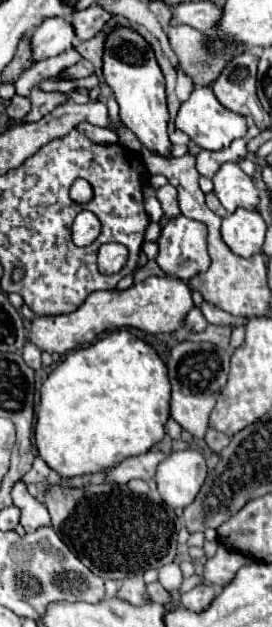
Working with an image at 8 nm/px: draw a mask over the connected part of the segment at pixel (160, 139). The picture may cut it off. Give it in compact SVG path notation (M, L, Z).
M117 28L107 36L103 62L103 76L121 108L121 122L149 152L171 158L171 142L167 136L169 112L165 104L165 80L151 46L137 32L129 28Z

